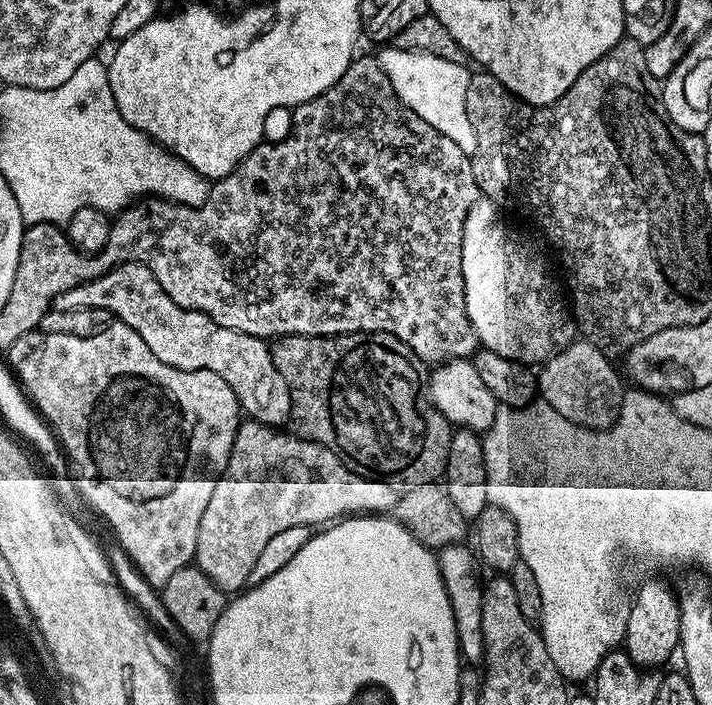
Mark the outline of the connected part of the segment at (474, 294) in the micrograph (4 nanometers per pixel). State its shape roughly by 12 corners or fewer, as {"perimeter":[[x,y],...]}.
{"perimeter":[[478,198],[460,255],[487,351],[536,366],[569,339],[547,258]]}

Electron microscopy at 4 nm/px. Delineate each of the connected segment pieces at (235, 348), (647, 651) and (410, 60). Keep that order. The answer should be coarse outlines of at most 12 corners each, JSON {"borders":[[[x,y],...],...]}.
{"borders":[[[145,264],[58,294],[106,310],[157,358],[210,370],[259,424],[292,415],[261,337],[186,310]],[[664,580],[631,597],[623,651],[659,669],[680,646],[680,597]],[[384,46],[394,94],[472,157],[470,72],[458,62]]]}

